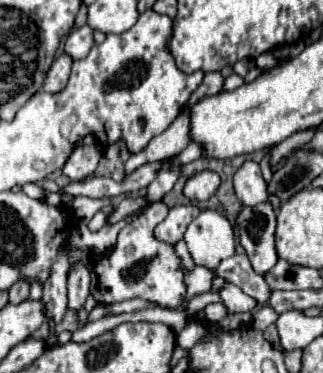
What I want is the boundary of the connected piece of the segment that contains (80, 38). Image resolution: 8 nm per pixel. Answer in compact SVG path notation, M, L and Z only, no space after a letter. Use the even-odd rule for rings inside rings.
M82 26L76 28L68 34L66 42L64 42L64 52L72 58L72 60L80 60L86 58L90 48L94 46L94 38L92 38L92 28L90 26Z

